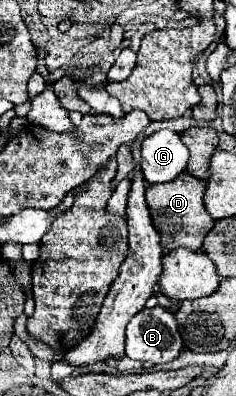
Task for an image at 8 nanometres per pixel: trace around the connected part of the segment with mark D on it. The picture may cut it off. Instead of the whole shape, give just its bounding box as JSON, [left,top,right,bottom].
[146,172,214,252]

